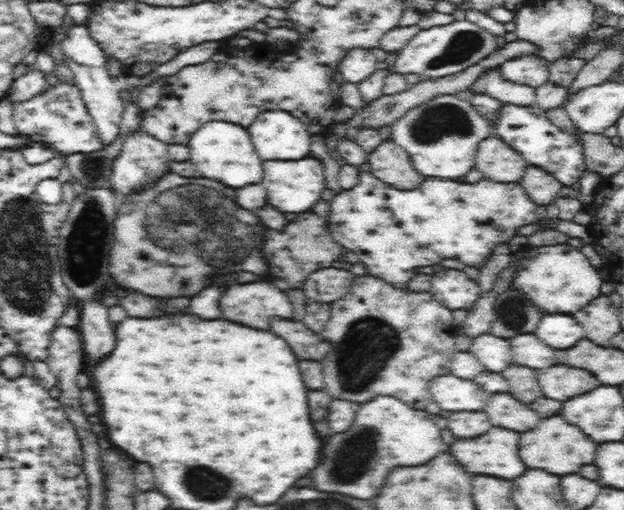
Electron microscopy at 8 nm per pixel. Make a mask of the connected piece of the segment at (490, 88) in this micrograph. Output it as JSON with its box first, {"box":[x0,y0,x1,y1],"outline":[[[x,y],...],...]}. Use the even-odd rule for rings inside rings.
{"box":[472,69,536,106],"outline":[[[493,69],[483,76],[472,90],[495,97],[503,102],[523,106],[535,105],[536,88],[517,82],[508,82],[501,77],[498,70]]]}

